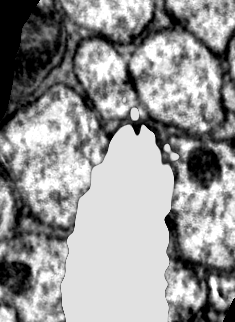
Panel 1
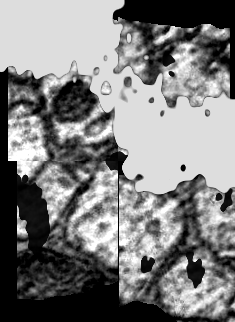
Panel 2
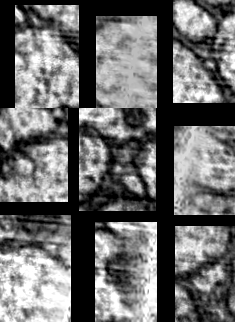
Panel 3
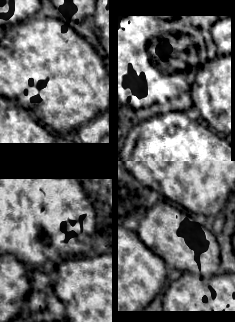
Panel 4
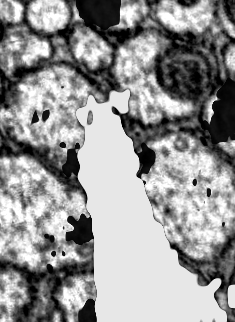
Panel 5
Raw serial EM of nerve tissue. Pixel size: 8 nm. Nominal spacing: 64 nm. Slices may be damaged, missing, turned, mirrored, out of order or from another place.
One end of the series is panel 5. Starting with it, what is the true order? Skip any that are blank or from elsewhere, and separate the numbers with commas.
5, 4, 3, 1, 2

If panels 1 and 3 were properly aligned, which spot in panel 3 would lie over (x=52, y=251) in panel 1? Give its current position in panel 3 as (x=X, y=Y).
(x=103, y=306)

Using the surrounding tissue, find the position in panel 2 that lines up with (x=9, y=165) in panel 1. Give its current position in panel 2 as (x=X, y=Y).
(x=144, y=281)

